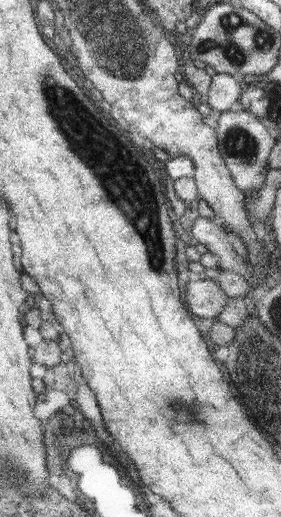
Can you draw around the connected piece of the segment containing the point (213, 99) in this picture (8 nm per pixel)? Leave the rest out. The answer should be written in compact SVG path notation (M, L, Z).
M216 73L212 77L210 92L205 100L215 111L227 113L235 102L241 101L244 89L245 85L239 76Z

